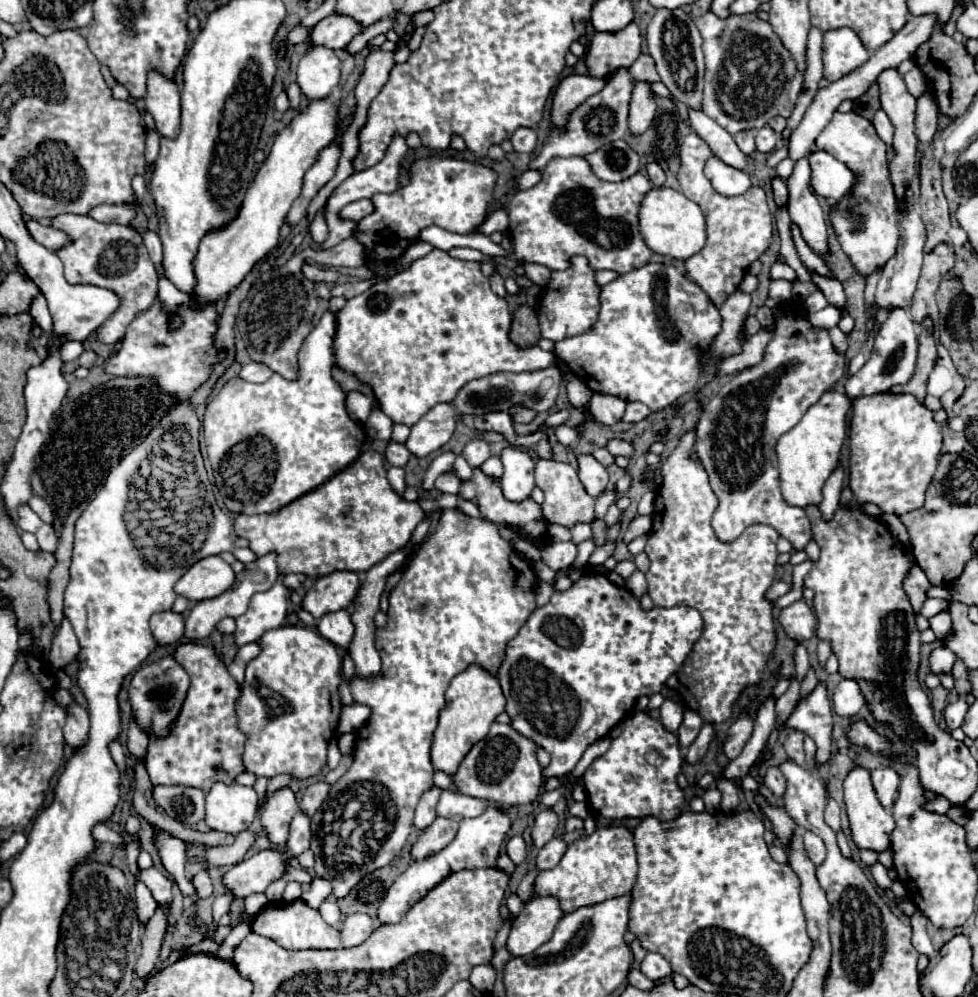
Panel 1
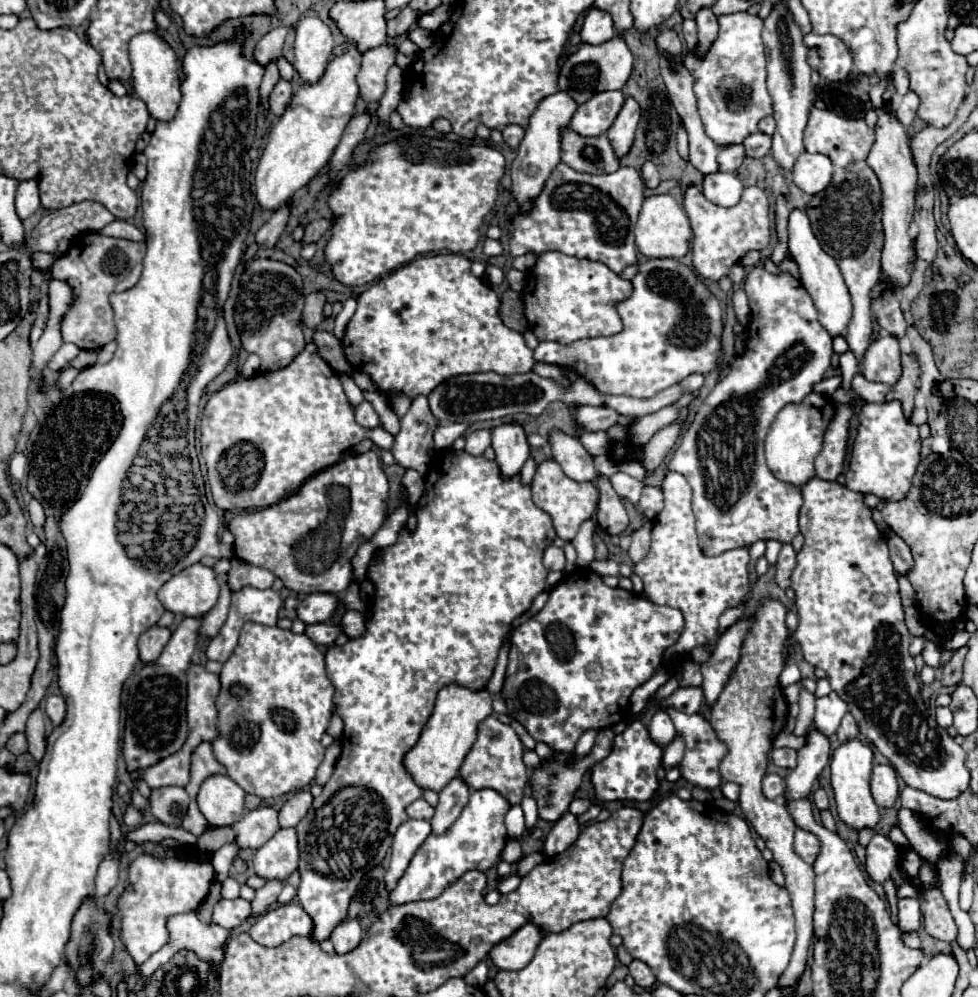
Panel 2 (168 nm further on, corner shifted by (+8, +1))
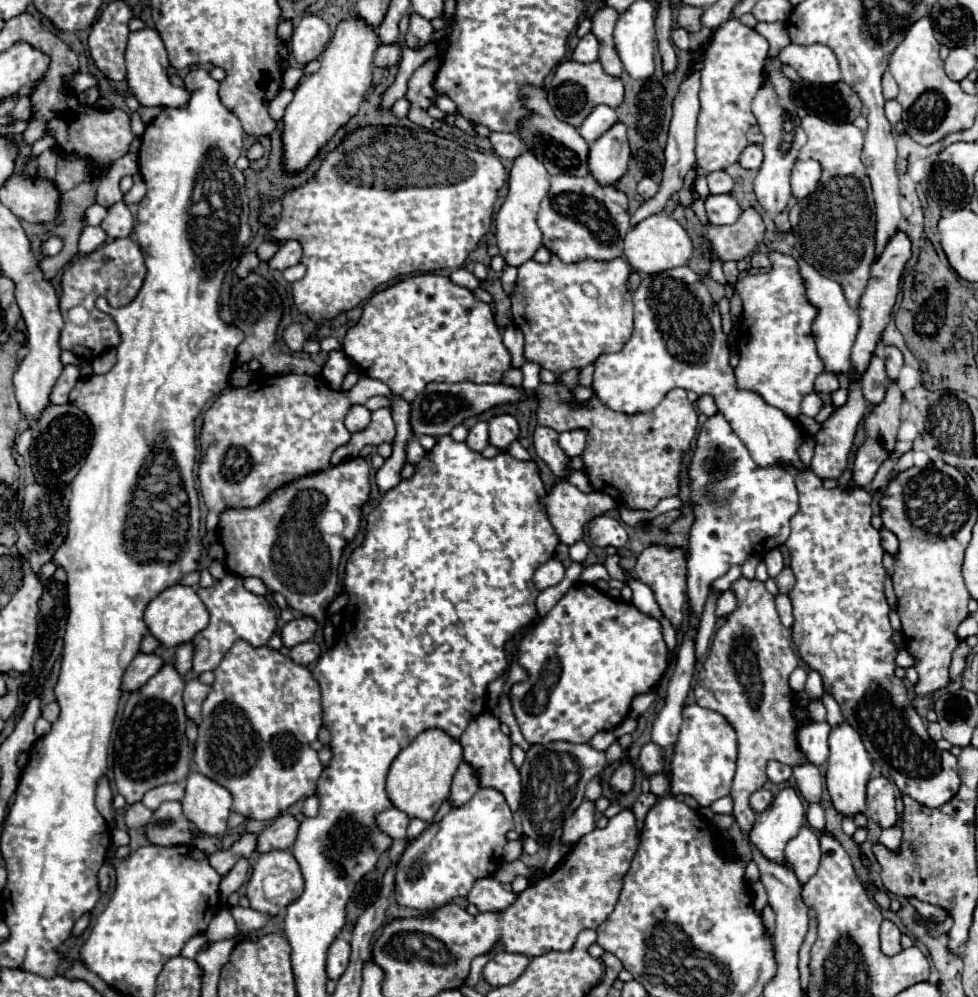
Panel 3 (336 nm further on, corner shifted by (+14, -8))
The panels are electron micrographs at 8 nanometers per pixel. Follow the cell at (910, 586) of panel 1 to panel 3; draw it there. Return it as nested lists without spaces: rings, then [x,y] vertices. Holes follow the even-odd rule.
[[[885,528],[881,530],[881,546],[883,546],[883,550],[889,552],[891,556],[897,556],[897,552],[899,552],[899,542],[897,542],[895,534],[889,532],[889,530],[885,530]]]

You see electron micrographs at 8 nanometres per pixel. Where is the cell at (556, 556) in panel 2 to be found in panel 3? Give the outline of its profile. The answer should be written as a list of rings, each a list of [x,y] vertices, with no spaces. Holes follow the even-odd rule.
[[[551,558],[551,560],[547,560],[545,564],[541,564],[541,566],[535,570],[533,582],[535,582],[535,586],[537,586],[539,590],[545,590],[545,588],[549,588],[549,586],[559,584],[561,578],[563,578],[563,572],[565,572],[563,564],[561,564],[559,560]]]

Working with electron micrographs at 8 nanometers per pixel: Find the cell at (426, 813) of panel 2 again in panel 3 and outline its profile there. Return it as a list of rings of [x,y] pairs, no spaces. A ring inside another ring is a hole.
[[[389,808],[389,810],[385,810],[385,812],[381,812],[381,814],[377,816],[377,824],[379,824],[381,830],[385,830],[391,838],[405,838],[409,822],[411,822],[411,818],[409,818],[405,812],[397,810],[397,808]]]

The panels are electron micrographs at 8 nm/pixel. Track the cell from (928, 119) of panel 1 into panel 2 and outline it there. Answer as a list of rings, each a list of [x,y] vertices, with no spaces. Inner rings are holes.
[[[909,91],[897,101],[895,115],[905,127],[909,127],[915,121],[915,117],[917,117],[917,107],[919,107],[919,97],[913,91]]]

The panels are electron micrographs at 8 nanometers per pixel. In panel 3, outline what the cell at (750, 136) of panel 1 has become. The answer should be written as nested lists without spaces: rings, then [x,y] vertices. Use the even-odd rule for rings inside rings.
[[[725,170],[709,172],[707,182],[709,182],[709,190],[711,190],[711,194],[725,194],[725,192],[731,192],[731,188],[733,188],[733,184],[735,184],[733,178],[731,178]]]

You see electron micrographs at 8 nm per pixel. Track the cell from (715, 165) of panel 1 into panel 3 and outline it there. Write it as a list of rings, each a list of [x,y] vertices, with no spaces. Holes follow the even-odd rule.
[[[709,194],[705,198],[705,210],[709,222],[717,226],[733,224],[741,214],[741,208],[731,194]]]

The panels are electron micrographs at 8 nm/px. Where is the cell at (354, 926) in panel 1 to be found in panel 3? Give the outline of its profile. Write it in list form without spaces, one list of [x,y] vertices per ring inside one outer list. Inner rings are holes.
[[[335,938],[333,944],[329,946],[329,952],[327,952],[327,976],[337,980],[345,968],[347,968],[347,962],[349,962],[349,954],[351,954],[351,946],[347,940],[343,938]]]

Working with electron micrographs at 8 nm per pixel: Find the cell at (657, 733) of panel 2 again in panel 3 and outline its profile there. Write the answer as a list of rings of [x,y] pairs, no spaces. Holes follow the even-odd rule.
[[[647,742],[643,748],[641,748],[641,754],[639,754],[639,762],[643,766],[643,770],[653,776],[657,772],[661,772],[665,768],[665,756],[663,756],[663,748],[657,746],[655,742]]]

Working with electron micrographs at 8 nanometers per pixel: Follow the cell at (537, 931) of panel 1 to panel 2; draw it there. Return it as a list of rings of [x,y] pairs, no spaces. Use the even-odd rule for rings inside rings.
[[[527,923],[521,929],[517,929],[509,939],[497,943],[491,949],[489,957],[503,971],[519,971],[529,965],[541,937],[541,929],[533,923]]]

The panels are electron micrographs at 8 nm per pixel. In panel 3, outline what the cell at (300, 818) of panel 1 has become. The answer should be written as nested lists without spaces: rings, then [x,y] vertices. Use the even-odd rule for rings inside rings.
[[[271,850],[271,852],[259,854],[253,866],[253,876],[247,884],[247,898],[251,908],[269,912],[273,916],[281,914],[293,900],[301,896],[301,890],[303,890],[303,878],[301,878],[297,860],[289,850]]]

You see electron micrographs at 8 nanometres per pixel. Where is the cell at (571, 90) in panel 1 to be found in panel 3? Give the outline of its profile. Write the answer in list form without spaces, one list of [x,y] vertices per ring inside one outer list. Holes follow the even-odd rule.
[[[523,150],[523,154],[515,158],[515,164],[509,172],[509,192],[495,220],[497,246],[507,264],[521,266],[521,262],[533,258],[535,250],[541,246],[541,230],[535,218],[537,218],[539,202],[545,198],[547,190],[549,190],[549,172],[531,150]]]

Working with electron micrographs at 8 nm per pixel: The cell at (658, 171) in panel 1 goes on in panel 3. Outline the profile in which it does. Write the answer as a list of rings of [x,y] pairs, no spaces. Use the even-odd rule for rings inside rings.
[[[643,178],[643,180],[637,184],[637,192],[639,192],[645,200],[653,198],[653,196],[657,194],[657,190],[659,190],[659,186],[657,186],[651,178]]]

